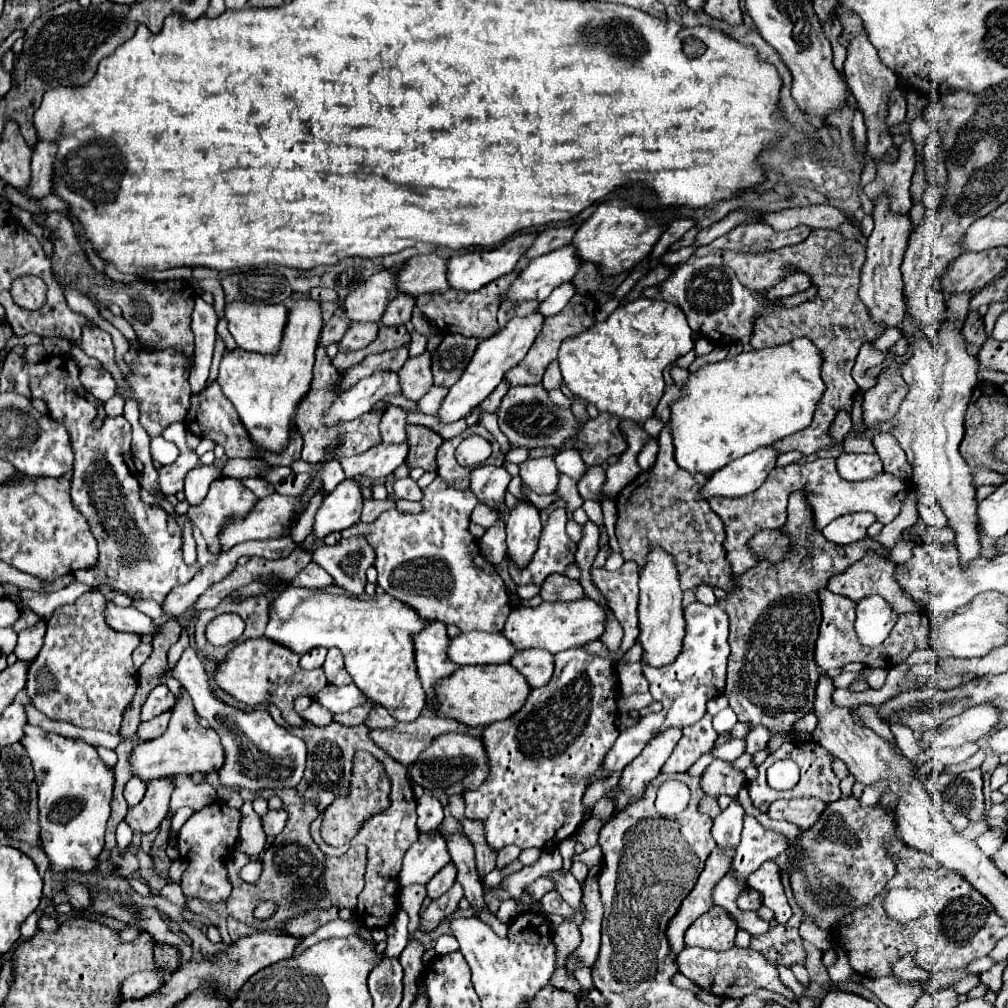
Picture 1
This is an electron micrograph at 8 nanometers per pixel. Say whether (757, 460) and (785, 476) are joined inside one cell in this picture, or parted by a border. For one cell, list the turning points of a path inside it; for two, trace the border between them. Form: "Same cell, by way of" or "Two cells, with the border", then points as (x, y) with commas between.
Two cells, with the border (709, 502), (714, 497), (737, 499), (752, 494), (756, 489), (760, 488), (760, 485), (766, 480), (768, 473), (775, 468)

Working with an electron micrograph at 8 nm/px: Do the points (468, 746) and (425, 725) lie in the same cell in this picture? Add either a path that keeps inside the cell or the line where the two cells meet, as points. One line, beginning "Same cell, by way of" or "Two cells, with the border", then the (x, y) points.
Two cells, with the border (420, 753), (423, 753), (432, 744), (432, 741), (436, 740), (436, 737), (447, 732), (461, 731), (462, 733), (468, 733), (468, 735), (481, 738)

